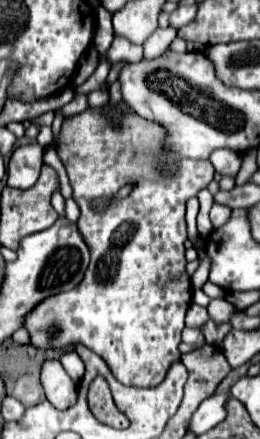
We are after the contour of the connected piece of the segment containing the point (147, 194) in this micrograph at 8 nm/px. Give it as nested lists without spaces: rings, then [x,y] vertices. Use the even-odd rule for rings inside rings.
[[[88,108],[86,112],[78,114],[78,116],[70,116],[64,120],[62,124],[62,130],[60,130],[60,140],[58,140],[58,154],[68,170],[68,176],[70,176],[70,184],[72,184],[72,190],[74,190],[74,200],[76,204],[80,206],[80,220],[78,220],[78,230],[86,242],[86,246],[90,248],[90,254],[92,254],[92,260],[90,260],[90,266],[84,274],[84,280],[70,292],[60,292],[60,294],[54,294],[54,296],[48,296],[44,298],[40,304],[34,306],[32,312],[26,314],[24,318],[24,328],[28,330],[30,334],[30,344],[34,348],[40,348],[40,350],[64,350],[66,346],[76,346],[76,344],[84,344],[86,348],[94,350],[98,356],[102,356],[106,360],[106,364],[110,366],[110,370],[114,372],[114,376],[126,384],[126,386],[158,386],[162,382],[162,378],[168,374],[168,368],[180,360],[180,334],[182,334],[182,328],[184,328],[184,318],[186,318],[186,310],[190,306],[190,300],[192,300],[192,284],[190,280],[186,278],[184,274],[184,268],[186,268],[186,258],[184,258],[184,242],[186,242],[186,220],[184,220],[184,212],[186,212],[186,200],[190,196],[196,196],[204,186],[208,186],[214,178],[214,168],[208,160],[196,160],[196,159],[181,159],[178,162],[178,168],[176,172],[172,174],[166,174],[161,167],[163,162],[161,156],[163,155],[163,146],[166,140],[166,130],[160,126],[160,124],[154,124],[150,120],[144,120],[144,118],[124,118],[122,120],[122,128],[120,130],[114,130],[110,120],[108,118],[102,118],[102,112],[100,108]],[[124,184],[134,184],[134,190],[128,198],[124,200],[114,200],[108,204],[108,208],[102,208],[102,210],[96,210],[92,204],[96,198],[102,198],[102,196],[114,196],[114,192],[118,192]]]

